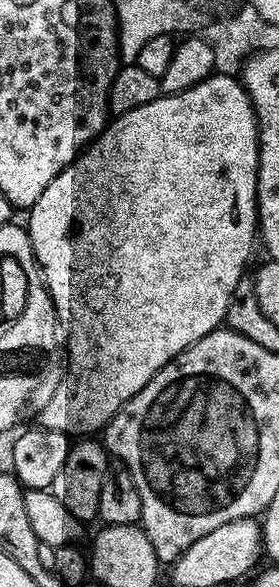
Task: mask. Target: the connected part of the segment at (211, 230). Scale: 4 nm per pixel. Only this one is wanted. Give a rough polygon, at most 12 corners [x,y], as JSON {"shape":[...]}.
{"shape":[[212,74],[114,116],[28,210],[110,419],[225,321],[258,115]]}

